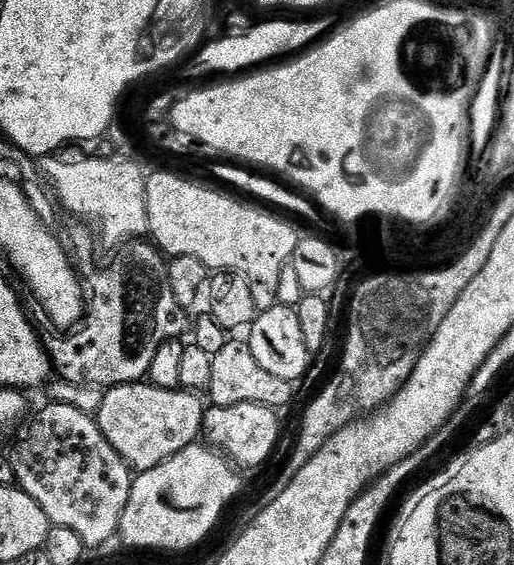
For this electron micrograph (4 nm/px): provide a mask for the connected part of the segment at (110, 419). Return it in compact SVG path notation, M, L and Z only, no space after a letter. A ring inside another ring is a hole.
M148 383L115 385L102 396L101 406L95 414L97 426L103 431L103 435L107 435L107 443L111 443L115 451L119 451L119 455L129 464L130 469L134 471L150 469L171 459L202 436L207 405L204 400L201 402L201 399L198 394L190 393L180 387L160 389Z

